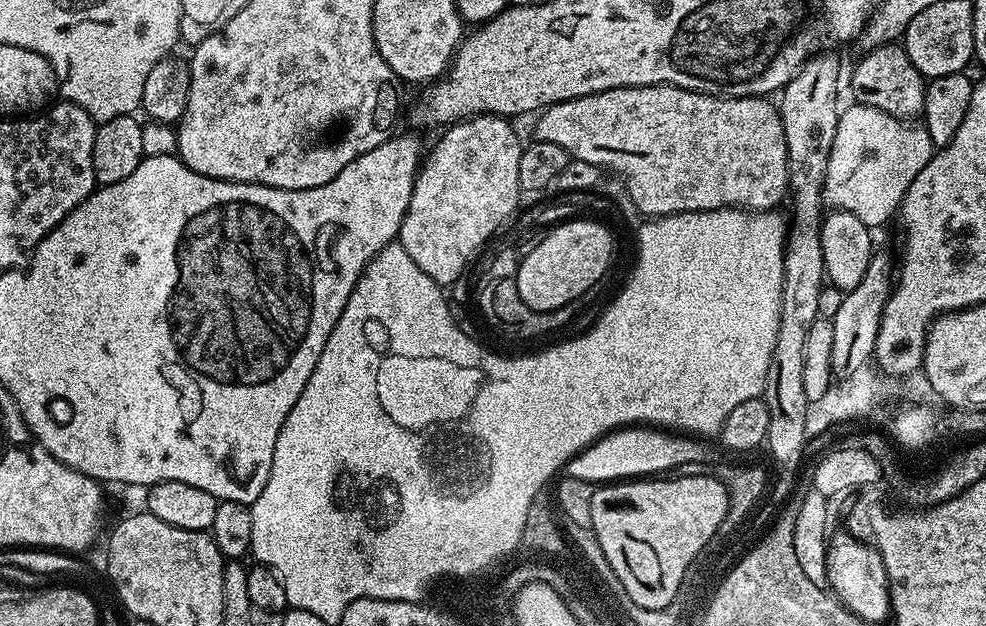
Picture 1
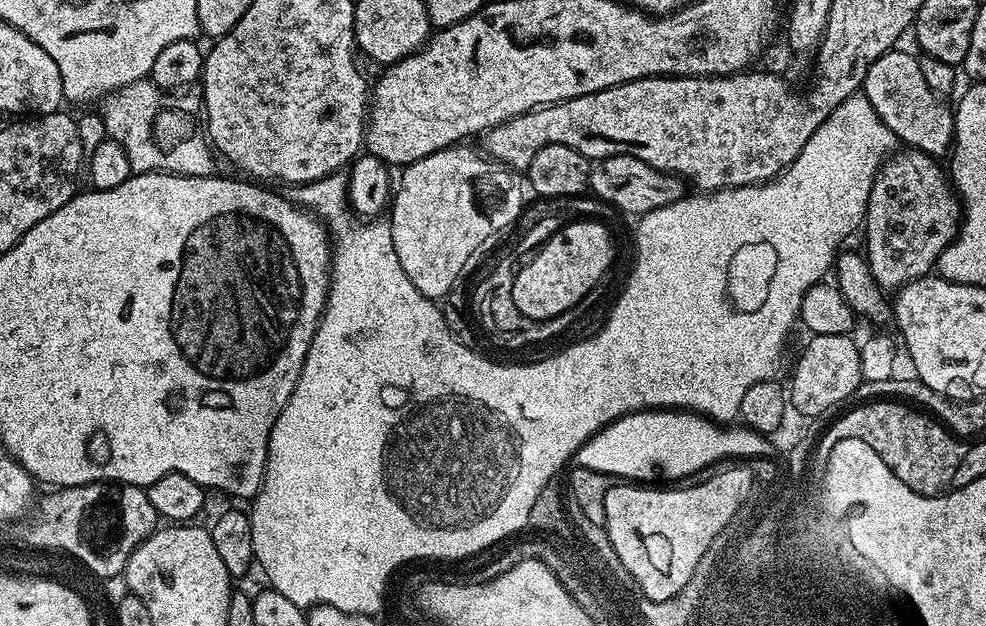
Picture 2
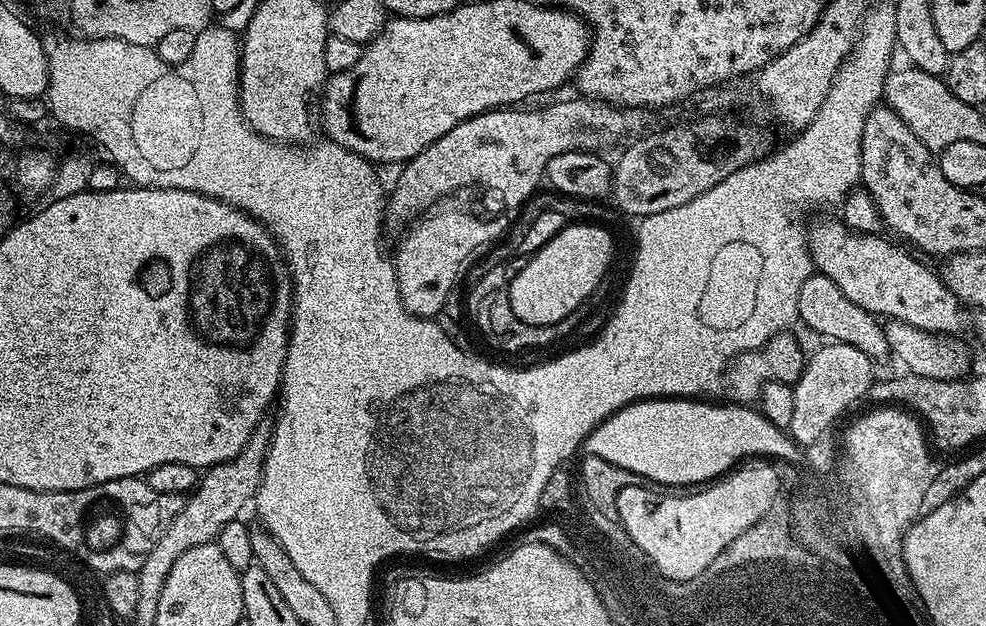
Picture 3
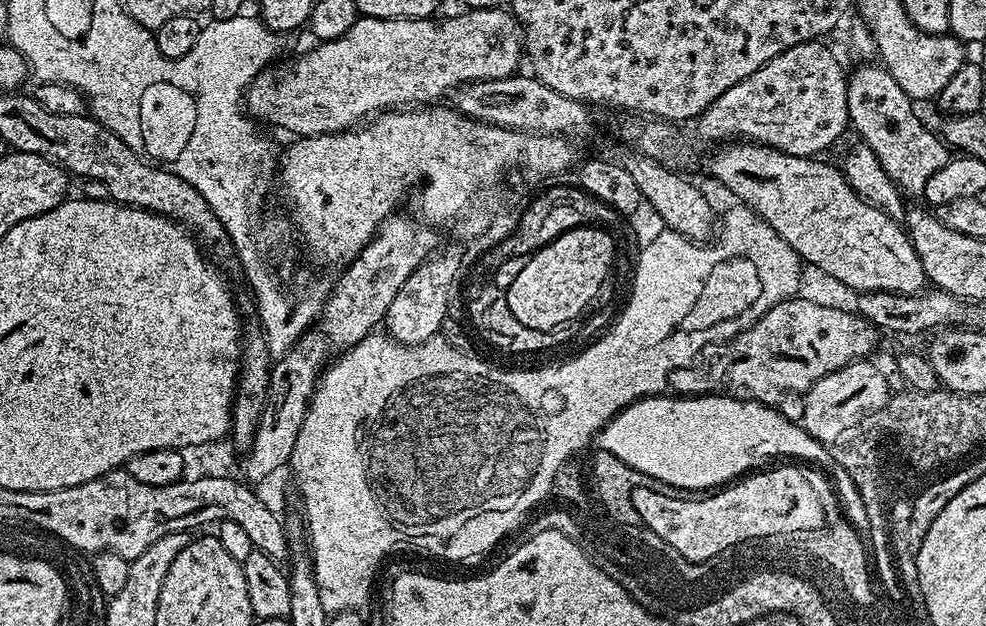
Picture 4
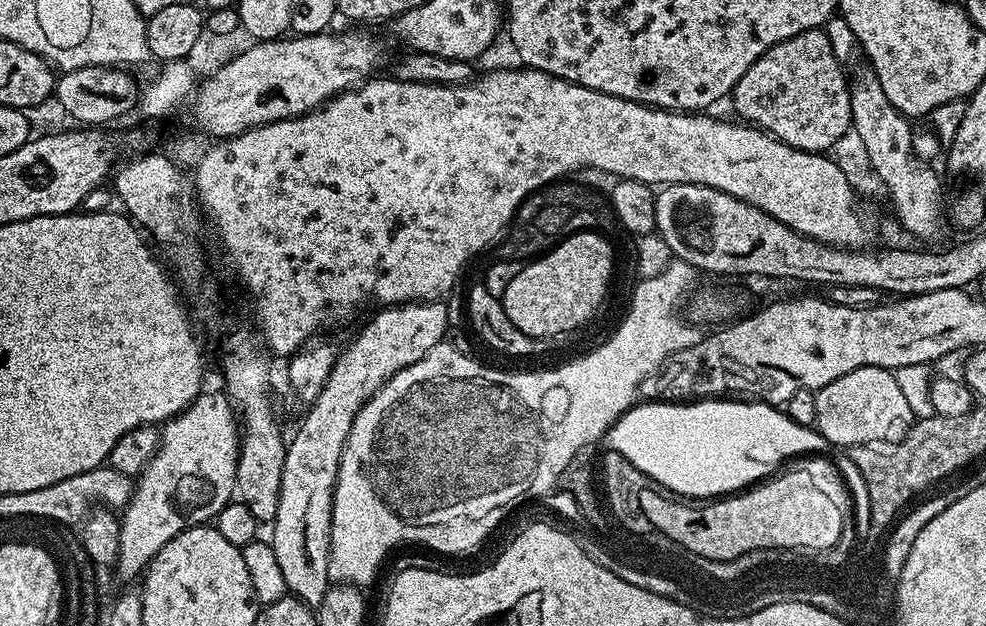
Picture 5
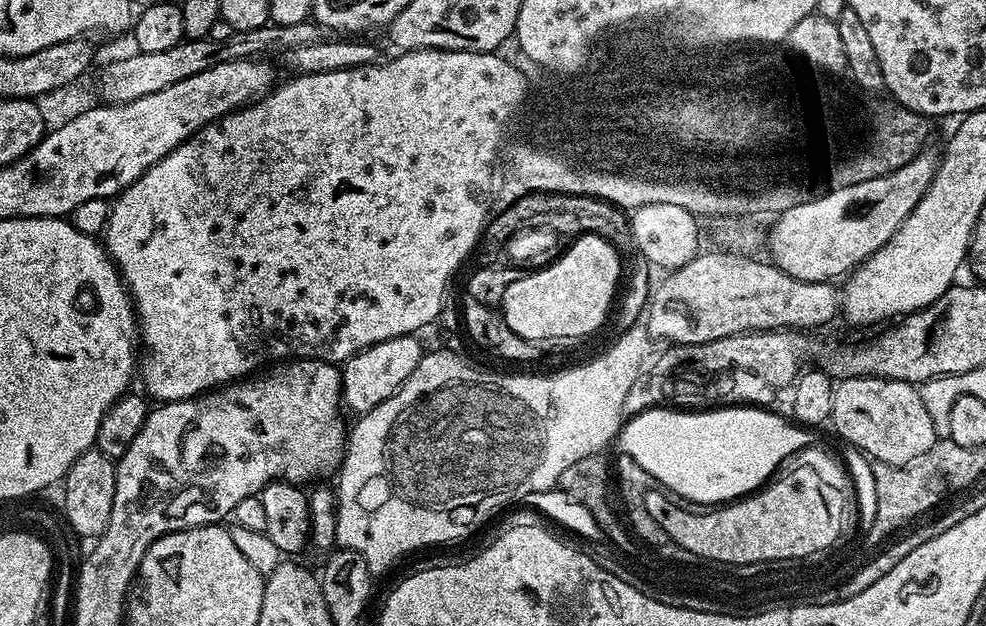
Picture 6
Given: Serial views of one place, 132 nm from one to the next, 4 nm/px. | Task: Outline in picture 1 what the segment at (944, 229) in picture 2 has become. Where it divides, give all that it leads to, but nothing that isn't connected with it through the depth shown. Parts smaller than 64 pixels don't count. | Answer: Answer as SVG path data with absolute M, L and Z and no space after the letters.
M873 255L870 266L866 270L866 274L862 278L862 282L858 282L858 286L854 286L854 290L843 293L840 305L836 308L836 313L830 316L832 325L834 326L834 350L830 352L830 362L832 363L833 377L841 378L853 373L858 366L869 363L873 359L876 351L876 343L878 342L878 330L882 322L882 314L884 313L884 303L888 301L888 296L892 292L894 283L894 260L888 256Z

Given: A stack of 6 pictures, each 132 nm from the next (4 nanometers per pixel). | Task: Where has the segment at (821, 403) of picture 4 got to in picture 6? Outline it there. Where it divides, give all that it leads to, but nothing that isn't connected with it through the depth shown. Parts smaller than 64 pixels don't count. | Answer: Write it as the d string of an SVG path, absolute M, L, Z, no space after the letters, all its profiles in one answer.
M859 376L836 384L830 424L831 427L836 427L836 432L845 440L845 445L859 448L873 461L881 460L891 464L914 462L914 458L926 454L926 450L930 450L930 446L934 446L938 439L930 410L926 410L926 402L922 402L920 397L919 387L901 380L883 380L877 376Z

